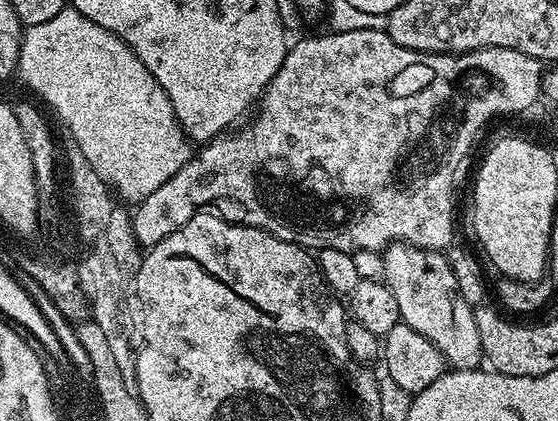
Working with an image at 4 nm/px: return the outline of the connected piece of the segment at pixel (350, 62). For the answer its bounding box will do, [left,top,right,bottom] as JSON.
[131,29,471,253]

